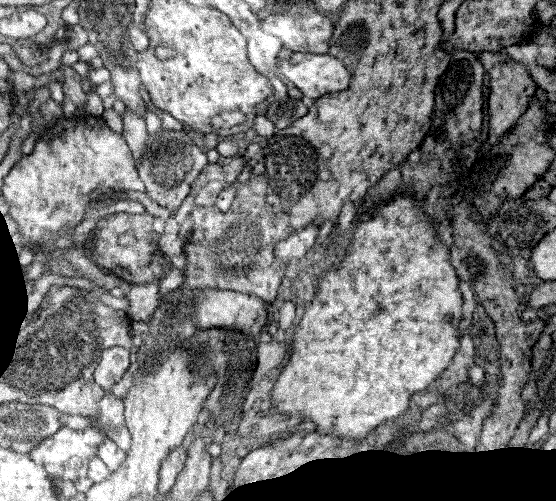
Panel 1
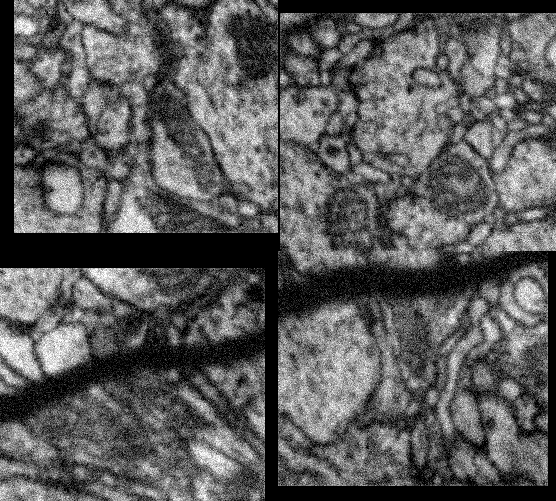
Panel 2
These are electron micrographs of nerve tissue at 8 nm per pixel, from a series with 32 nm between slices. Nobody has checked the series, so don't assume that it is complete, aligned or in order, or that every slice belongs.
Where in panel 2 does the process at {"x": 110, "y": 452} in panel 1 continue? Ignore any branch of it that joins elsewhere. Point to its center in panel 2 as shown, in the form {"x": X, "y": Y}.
{"x": 524, "y": 410}

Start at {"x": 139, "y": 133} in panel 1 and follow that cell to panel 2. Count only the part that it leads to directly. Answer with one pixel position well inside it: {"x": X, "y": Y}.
{"x": 481, "y": 137}

